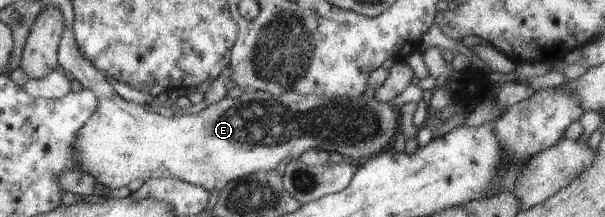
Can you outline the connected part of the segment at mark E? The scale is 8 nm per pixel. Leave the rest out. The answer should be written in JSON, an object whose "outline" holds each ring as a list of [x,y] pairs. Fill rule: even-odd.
{"outline":[[[75,30],[64,31],[63,40],[61,41],[59,47],[59,62],[60,66],[72,73],[75,79],[78,80],[84,88],[94,90],[94,93],[100,93],[100,105],[98,111],[94,113],[88,123],[84,125],[83,129],[79,131],[78,141],[76,141],[76,151],[78,151],[78,161],[80,161],[80,171],[84,173],[90,173],[94,175],[96,179],[99,179],[98,183],[100,185],[105,185],[109,189],[116,189],[118,187],[126,186],[130,181],[134,179],[142,179],[142,181],[148,178],[176,178],[184,182],[188,182],[192,185],[198,185],[202,189],[206,189],[212,193],[212,191],[220,191],[224,185],[230,183],[230,181],[236,181],[240,177],[250,175],[250,173],[256,173],[256,171],[266,171],[268,169],[275,169],[275,166],[280,163],[280,161],[290,161],[291,159],[296,159],[300,154],[306,152],[308,149],[317,149],[326,151],[328,153],[338,153],[346,161],[351,161],[356,163],[356,159],[366,159],[366,157],[372,157],[380,153],[382,149],[386,150],[386,145],[390,141],[390,137],[397,132],[396,129],[396,117],[398,117],[398,111],[394,111],[394,107],[390,107],[387,102],[376,101],[374,96],[364,97],[348,97],[347,100],[337,100],[337,99],[326,99],[326,97],[318,97],[317,95],[300,95],[299,93],[286,92],[280,95],[266,94],[260,91],[245,90],[245,92],[240,93],[238,97],[228,98],[226,96],[222,99],[207,105],[202,109],[202,111],[196,112],[194,114],[188,114],[187,116],[171,116],[165,117],[158,113],[155,113],[146,105],[135,104],[134,102],[129,102],[120,98],[112,88],[108,79],[104,80],[104,73],[102,73],[92,61],[88,61],[88,58],[82,55],[80,51]]]}

